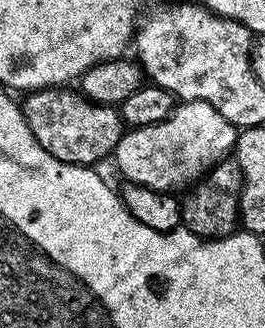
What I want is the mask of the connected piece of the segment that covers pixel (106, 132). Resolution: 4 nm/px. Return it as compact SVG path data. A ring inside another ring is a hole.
M58 86L55 88L39 88L30 92L20 101L19 107L31 134L35 134L35 142L51 154L51 158L59 158L64 164L84 164L86 166L100 165L100 160L109 160L114 155L116 147L119 146L120 138L127 131L127 125L121 119L121 113L116 107L107 104L93 104L88 98L81 95L80 91L69 86Z

